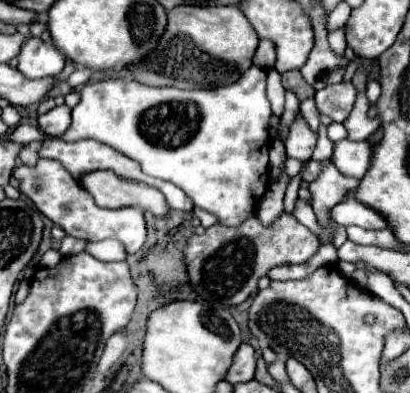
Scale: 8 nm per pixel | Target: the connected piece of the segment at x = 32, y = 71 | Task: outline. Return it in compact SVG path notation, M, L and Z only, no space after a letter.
M31 37L19 53L19 71L29 79L57 77L65 67L65 57L55 47L45 45L39 37Z

